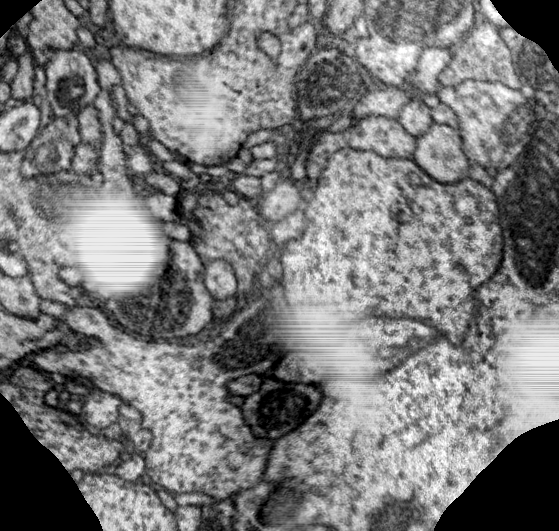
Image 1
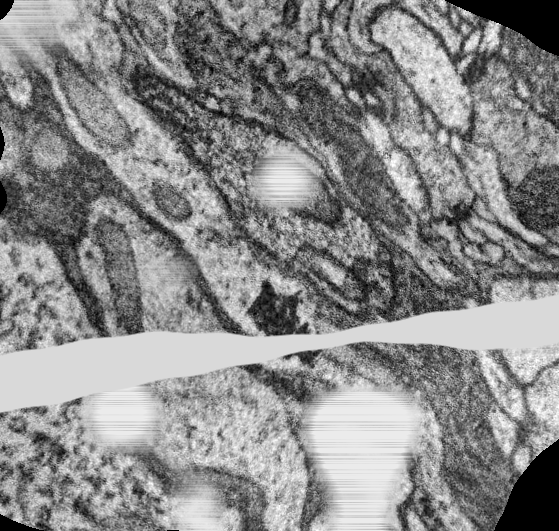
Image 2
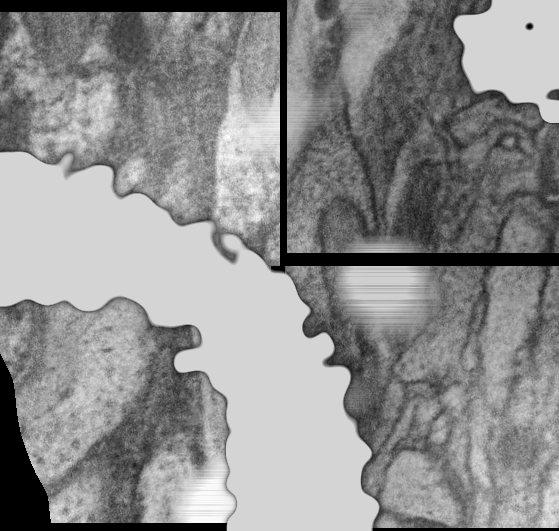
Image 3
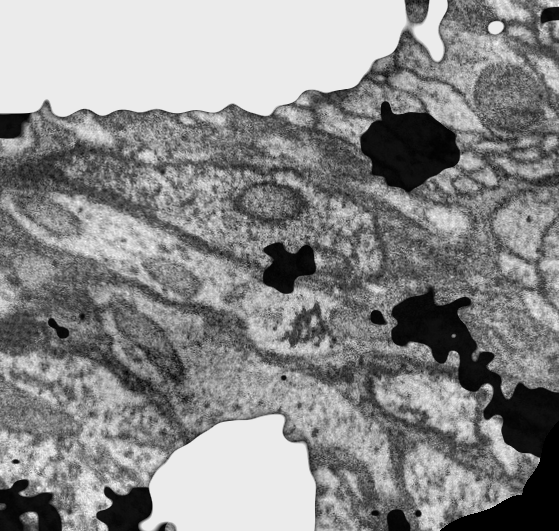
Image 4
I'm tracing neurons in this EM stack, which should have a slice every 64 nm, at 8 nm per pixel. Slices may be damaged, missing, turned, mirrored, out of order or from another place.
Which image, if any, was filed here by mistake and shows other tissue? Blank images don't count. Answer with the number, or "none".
1

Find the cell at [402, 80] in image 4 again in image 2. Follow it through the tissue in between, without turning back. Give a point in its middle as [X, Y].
[481, 165]

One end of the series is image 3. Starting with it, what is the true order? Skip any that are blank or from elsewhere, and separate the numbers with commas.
3, 2, 4

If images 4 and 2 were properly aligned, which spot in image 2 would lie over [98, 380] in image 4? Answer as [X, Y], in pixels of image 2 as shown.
[50, 265]

